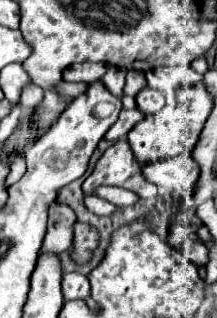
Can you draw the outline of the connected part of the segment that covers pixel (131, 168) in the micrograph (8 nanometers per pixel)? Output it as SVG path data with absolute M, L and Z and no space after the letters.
M125 136L103 152L93 174L83 182L85 196L93 196L99 186L127 188L141 198L157 196L157 186L149 184L149 180L141 174L141 164L135 160Z

